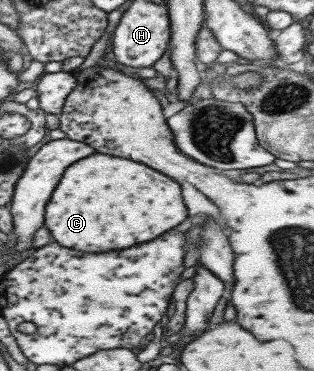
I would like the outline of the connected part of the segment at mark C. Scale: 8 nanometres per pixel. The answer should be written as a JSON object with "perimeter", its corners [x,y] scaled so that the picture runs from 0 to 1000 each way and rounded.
{"perimeter":[[[293,415],[210,453],[146,550],[140,609],[210,668],[331,679],[471,652],[580,604],[592,571],[567,491],[427,431]]]}

